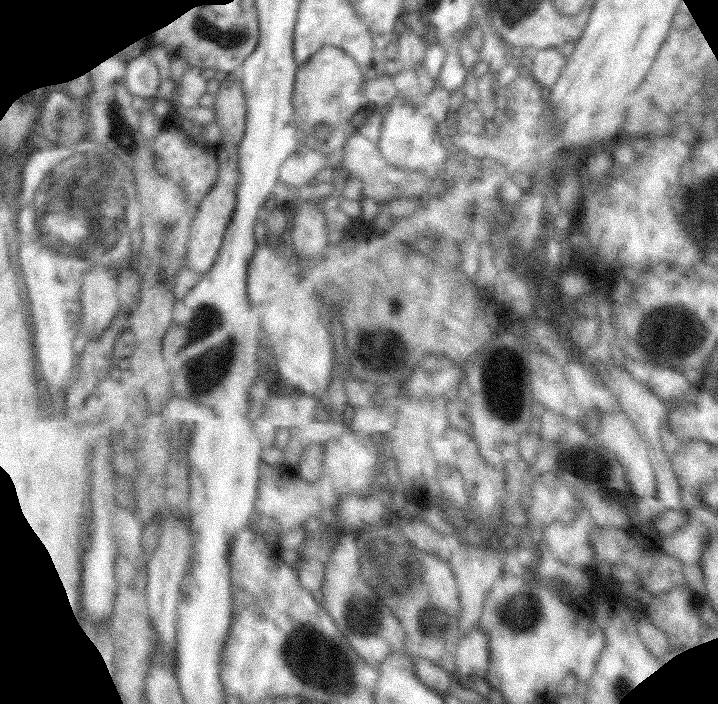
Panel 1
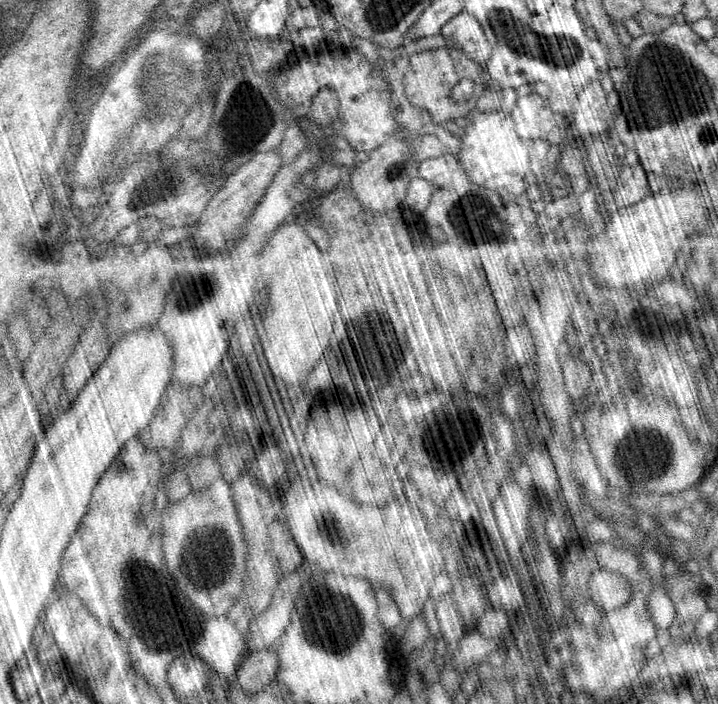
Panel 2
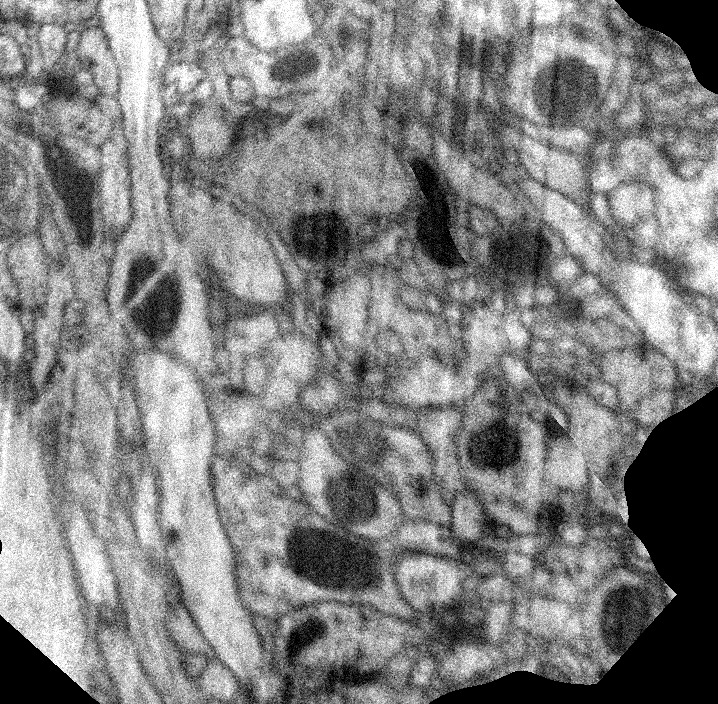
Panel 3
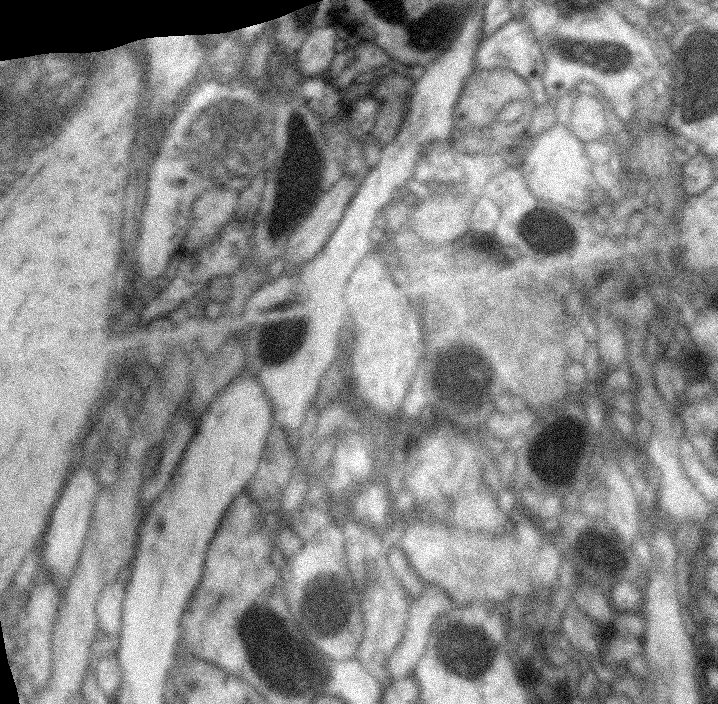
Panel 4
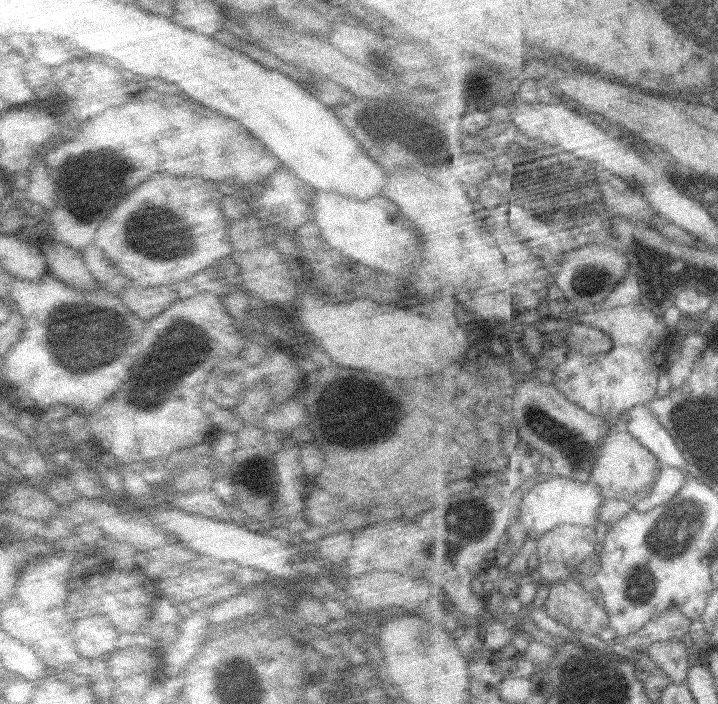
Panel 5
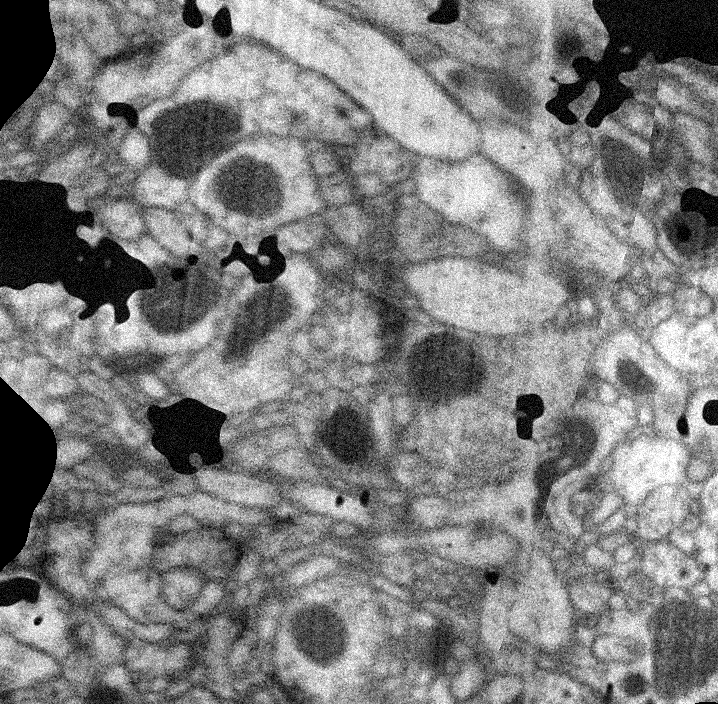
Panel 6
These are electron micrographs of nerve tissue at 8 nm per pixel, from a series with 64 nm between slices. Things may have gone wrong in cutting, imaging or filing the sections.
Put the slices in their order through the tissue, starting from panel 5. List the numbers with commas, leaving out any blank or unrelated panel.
5, 6, 2, 4, 3, 1

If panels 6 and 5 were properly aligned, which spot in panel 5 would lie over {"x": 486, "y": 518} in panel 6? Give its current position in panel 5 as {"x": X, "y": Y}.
{"x": 397, "y": 561}

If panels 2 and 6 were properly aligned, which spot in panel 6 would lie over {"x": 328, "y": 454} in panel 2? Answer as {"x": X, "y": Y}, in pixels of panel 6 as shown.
{"x": 341, "y": 314}

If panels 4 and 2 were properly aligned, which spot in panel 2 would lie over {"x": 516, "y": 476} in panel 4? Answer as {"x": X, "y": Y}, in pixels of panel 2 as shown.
{"x": 410, "y": 457}

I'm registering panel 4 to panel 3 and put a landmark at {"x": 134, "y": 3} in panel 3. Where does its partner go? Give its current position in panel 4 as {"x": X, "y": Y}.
{"x": 455, "y": 81}

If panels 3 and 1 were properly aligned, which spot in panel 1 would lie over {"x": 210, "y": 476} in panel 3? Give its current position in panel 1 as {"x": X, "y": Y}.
{"x": 237, "y": 550}

